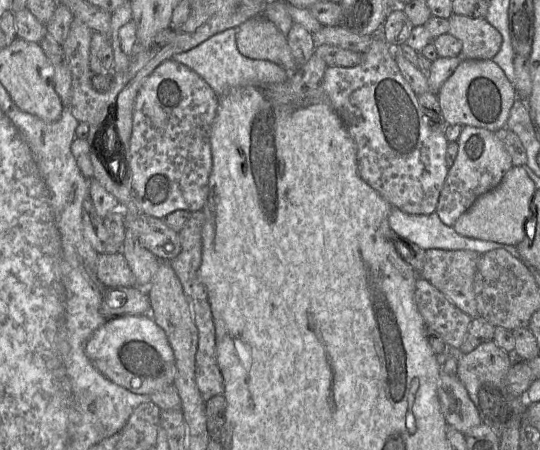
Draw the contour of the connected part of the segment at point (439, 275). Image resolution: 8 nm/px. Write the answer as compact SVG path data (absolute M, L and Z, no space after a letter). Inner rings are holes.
M428 249L424 253L424 267L419 273L419 277L427 280L459 310L471 318L475 318L478 316L478 312L473 282L480 256L475 251L470 250Z

